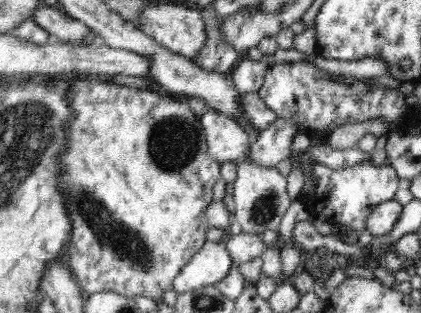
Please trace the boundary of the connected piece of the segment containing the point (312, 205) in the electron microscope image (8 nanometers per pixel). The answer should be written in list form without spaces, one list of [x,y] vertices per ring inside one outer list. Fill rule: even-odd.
[[[291,154],[291,166],[299,165],[305,179],[313,178],[316,184],[314,193],[303,199],[303,204],[309,210],[310,215],[327,218],[330,224],[345,227],[345,229],[357,229],[359,233],[366,228],[369,214],[386,200],[394,198],[401,178],[396,170],[388,162],[377,166],[371,158],[346,168],[331,169],[323,163],[311,160],[306,154]]]

